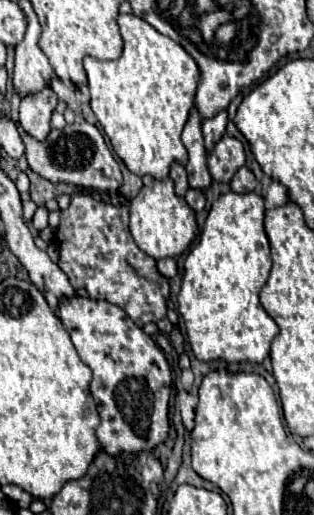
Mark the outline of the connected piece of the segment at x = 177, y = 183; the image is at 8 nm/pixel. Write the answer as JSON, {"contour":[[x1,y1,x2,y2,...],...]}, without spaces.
{"contour":[[180,166,178,170,172,170,170,172,170,180,174,182,174,188,176,188,176,194,182,198,188,190,188,176,186,176,186,170,184,166]]}

